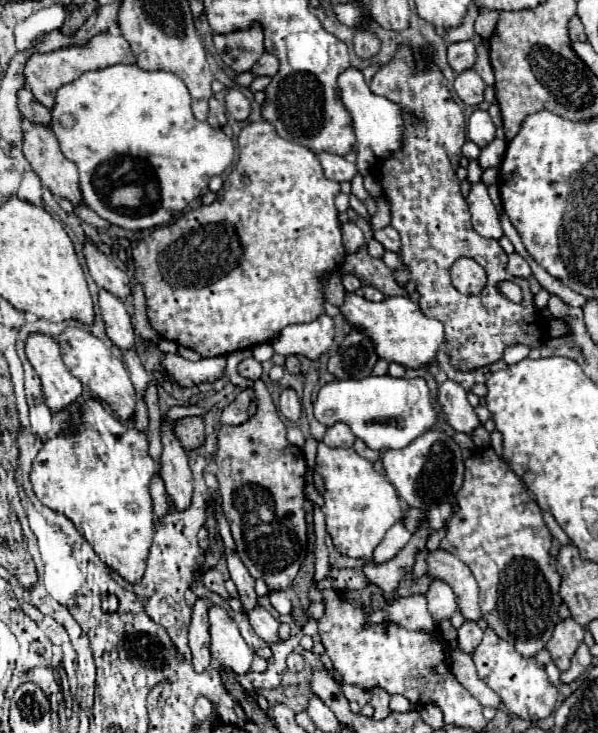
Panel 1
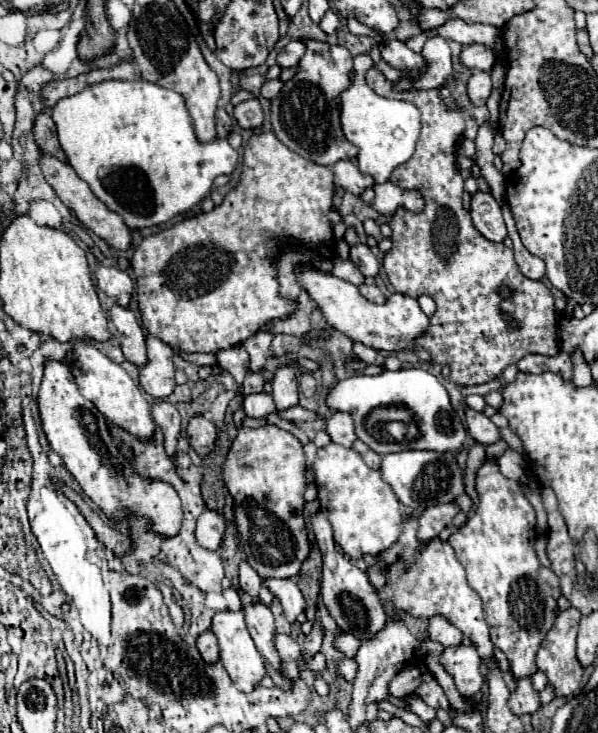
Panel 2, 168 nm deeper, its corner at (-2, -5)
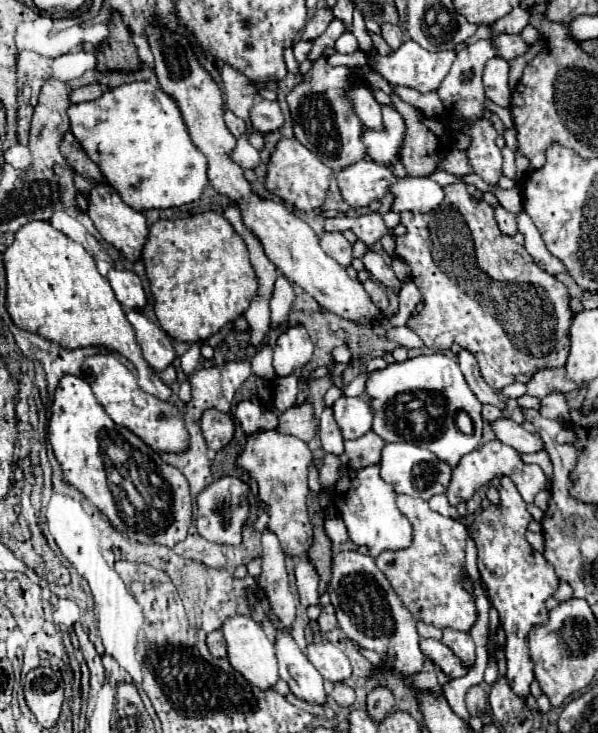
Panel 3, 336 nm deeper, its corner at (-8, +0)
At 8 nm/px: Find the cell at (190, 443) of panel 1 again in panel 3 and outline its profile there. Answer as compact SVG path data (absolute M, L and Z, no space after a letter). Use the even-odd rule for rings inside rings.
M209 408L201 416L201 432L211 450L221 450L233 438L235 424L229 414L223 414L215 408Z

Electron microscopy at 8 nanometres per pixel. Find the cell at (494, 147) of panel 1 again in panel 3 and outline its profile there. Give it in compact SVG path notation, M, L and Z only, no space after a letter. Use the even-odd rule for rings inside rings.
M501 204L495 206L495 220L497 220L497 226L503 234L507 236L513 236L517 232L517 222L515 222L515 214L505 210Z

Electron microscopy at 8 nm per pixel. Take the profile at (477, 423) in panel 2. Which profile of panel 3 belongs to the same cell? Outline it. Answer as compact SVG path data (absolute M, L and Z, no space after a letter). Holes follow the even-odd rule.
M505 416L491 422L491 430L499 442L515 448L517 452L539 452L539 450L543 450L543 442L537 436L523 430L519 424L515 424L513 420L509 420Z

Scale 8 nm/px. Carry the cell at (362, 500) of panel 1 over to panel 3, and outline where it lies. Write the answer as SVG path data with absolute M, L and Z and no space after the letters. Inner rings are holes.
M371 464L343 474L333 488L333 504L347 526L349 540L357 546L367 546L377 558L383 550L401 550L411 542L411 522L397 508L397 494L391 484L379 476L379 466Z

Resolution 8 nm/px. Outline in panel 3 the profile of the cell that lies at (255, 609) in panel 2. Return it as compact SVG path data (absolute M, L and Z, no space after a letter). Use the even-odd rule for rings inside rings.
M279 628L275 634L275 656L279 662L279 678L285 680L297 698L307 702L325 704L323 678L303 656L287 628Z

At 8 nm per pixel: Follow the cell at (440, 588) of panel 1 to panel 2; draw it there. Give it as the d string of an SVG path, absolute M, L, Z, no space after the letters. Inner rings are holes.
M435 615L429 619L429 639L431 641L439 641L445 647L451 645L459 645L463 643L463 635L457 627L453 627L445 617Z

